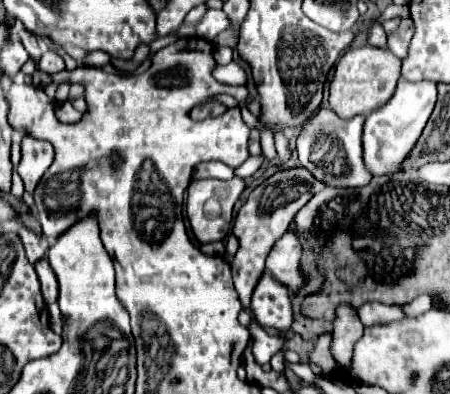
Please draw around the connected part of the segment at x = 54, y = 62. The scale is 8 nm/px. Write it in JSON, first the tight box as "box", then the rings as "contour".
{"box":[39,51,65,75],"contour":[[[47,51],[39,61],[39,69],[45,71],[45,73],[51,73],[51,75],[61,73],[65,69],[65,61],[63,61],[61,55],[57,55],[53,51]]]}

